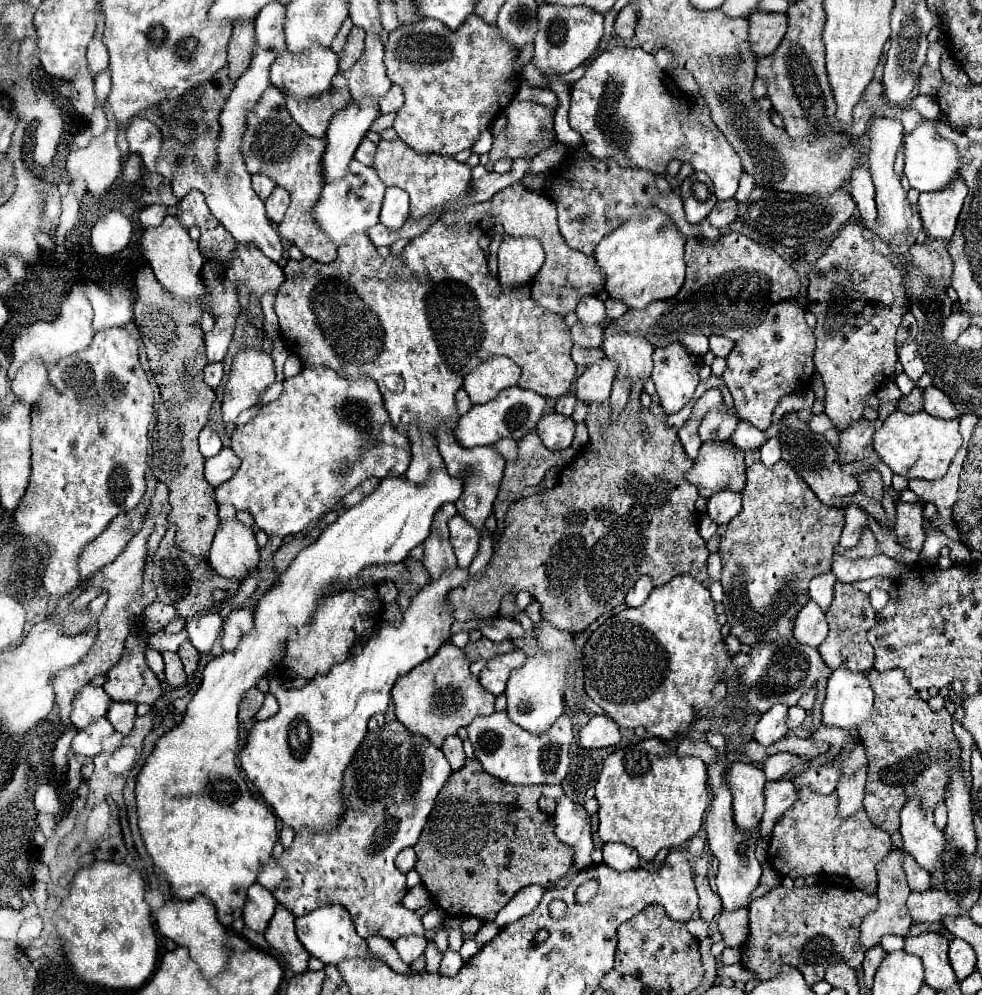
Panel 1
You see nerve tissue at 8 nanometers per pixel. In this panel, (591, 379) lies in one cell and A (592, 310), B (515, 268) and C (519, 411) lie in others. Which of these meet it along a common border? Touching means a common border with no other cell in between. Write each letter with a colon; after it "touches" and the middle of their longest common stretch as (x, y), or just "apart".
A: apart
B: apart
C: apart

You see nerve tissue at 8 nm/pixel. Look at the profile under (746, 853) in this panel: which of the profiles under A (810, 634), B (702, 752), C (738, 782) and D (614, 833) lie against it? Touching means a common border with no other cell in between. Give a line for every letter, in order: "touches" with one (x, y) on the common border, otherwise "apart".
A: apart
B: touches (713, 749)
C: touches (732, 804)
D: touches (708, 790)

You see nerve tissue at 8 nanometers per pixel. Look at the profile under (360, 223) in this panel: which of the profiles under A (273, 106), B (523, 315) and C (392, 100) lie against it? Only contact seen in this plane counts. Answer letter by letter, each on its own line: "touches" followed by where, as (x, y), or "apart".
A: touches (315, 218)
B: touches (351, 236)
C: apart

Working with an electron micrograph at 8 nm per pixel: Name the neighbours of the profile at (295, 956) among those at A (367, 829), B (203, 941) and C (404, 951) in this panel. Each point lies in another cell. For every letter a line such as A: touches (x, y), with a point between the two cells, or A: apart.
A: touches (287, 909)
B: apart
C: apart

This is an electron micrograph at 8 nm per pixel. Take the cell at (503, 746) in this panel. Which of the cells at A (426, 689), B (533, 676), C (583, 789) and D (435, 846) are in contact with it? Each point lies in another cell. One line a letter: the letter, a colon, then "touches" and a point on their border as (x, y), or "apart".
A: touches (480, 715)
B: touches (529, 730)
C: touches (569, 764)
D: touches (500, 779)

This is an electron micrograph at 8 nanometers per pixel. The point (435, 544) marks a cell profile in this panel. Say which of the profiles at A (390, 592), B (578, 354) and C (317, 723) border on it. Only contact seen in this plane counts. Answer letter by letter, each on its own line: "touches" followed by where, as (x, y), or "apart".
A: apart
B: apart
C: touches (442, 571)

